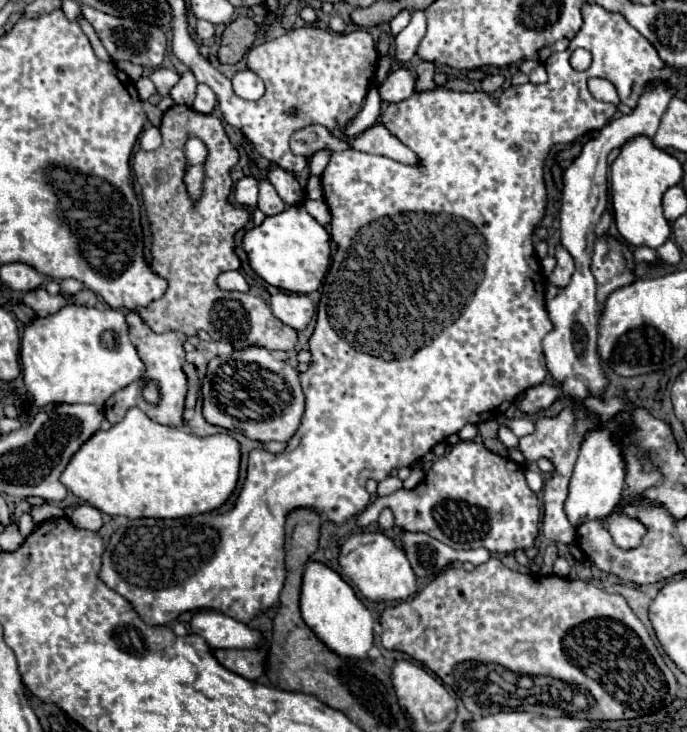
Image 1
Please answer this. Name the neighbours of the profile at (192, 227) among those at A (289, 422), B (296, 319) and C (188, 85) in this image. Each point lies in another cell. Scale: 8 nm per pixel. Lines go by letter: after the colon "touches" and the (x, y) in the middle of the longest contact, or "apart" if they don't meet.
A: touches (254, 345)
B: touches (279, 319)
C: touches (183, 105)

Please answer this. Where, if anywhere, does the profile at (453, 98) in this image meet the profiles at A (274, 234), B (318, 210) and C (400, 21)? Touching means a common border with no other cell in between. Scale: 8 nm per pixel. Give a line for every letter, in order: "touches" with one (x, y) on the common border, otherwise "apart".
A: touches (327, 272)
B: touches (329, 211)
C: apart

